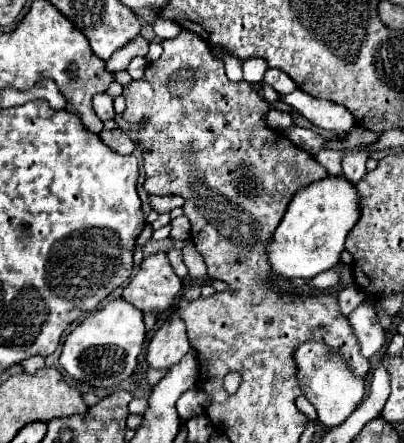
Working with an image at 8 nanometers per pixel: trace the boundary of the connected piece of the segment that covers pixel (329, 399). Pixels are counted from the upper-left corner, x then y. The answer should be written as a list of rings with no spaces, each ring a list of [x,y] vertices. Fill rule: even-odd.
[[[303,341],[295,353],[295,363],[297,363],[303,395],[317,409],[317,421],[321,421],[321,425],[327,427],[341,425],[363,399],[365,393],[363,379],[351,369],[345,357],[331,351],[329,345],[317,341]]]

